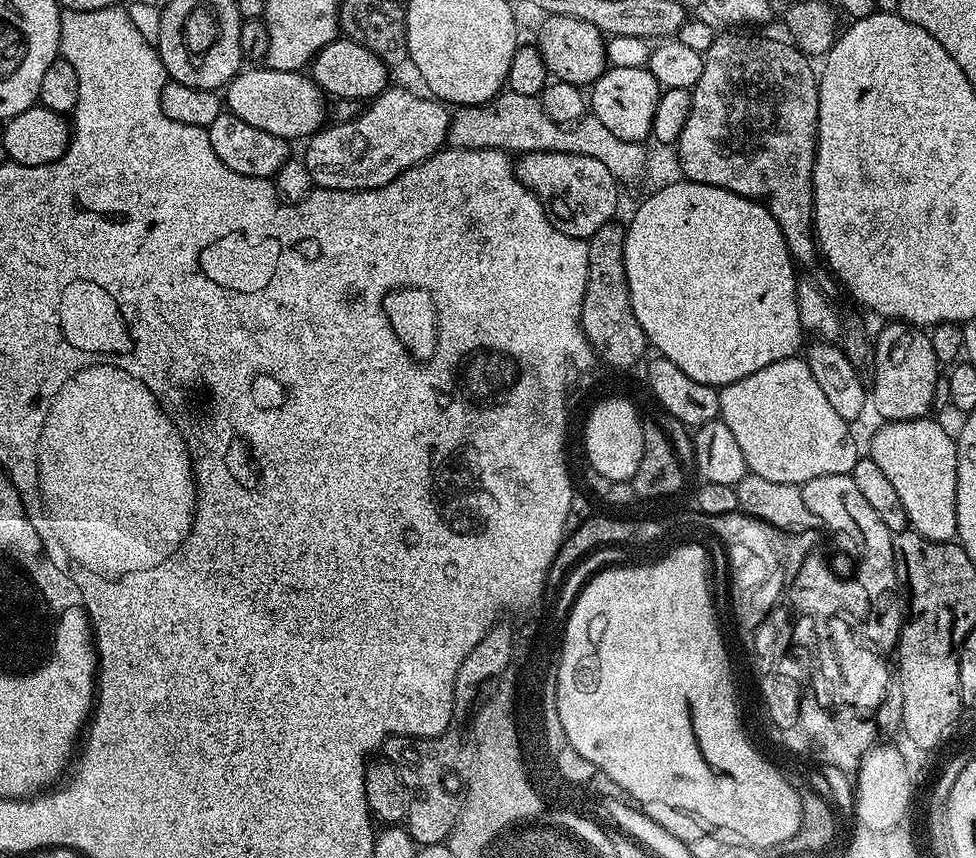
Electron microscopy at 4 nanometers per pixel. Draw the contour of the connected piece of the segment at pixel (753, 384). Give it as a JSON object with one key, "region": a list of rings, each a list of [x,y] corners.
{"region":[[[799,355],[786,358],[782,362],[770,362],[770,366],[762,366],[762,370],[754,370],[754,374],[746,374],[746,378],[738,378],[738,382],[730,382],[719,389],[720,393],[720,414],[719,419],[730,426],[730,431],[734,434],[734,439],[738,441],[738,446],[742,450],[742,458],[746,458],[746,466],[751,475],[758,478],[767,478],[769,482],[790,482],[791,484],[805,484],[810,482],[810,478],[822,478],[830,474],[842,474],[847,476],[852,473],[858,453],[856,453],[856,440],[852,437],[849,421],[842,418],[842,414],[834,411],[834,406],[830,406],[830,401],[826,399],[826,394],[822,394],[814,374],[810,374],[810,366],[807,359]]]}

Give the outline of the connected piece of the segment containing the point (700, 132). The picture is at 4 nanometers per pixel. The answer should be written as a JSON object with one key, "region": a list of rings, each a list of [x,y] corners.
{"region":[[[734,30],[719,33],[714,42],[711,43],[710,50],[703,55],[702,75],[694,88],[691,89],[692,105],[690,106],[690,118],[686,118],[686,126],[682,126],[680,139],[674,145],[675,154],[680,160],[683,179],[693,184],[705,184],[706,186],[718,186],[722,190],[730,190],[739,196],[745,196],[751,200],[756,200],[770,210],[774,222],[782,230],[786,238],[788,252],[792,256],[792,262],[802,273],[803,279],[822,290],[829,296],[835,297],[838,292],[838,284],[831,272],[828,271],[820,254],[820,247],[816,244],[816,233],[812,226],[812,171],[816,161],[816,131],[818,130],[818,88],[819,79],[809,57],[789,41],[776,40],[774,38],[762,38],[760,36],[750,36],[748,34],[736,34]]]}

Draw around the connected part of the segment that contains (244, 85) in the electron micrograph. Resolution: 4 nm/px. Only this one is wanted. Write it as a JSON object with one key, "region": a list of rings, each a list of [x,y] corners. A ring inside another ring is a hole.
{"region":[[[248,66],[237,72],[236,77],[226,85],[227,92],[227,111],[242,118],[242,122],[249,126],[266,130],[266,134],[278,134],[278,138],[289,142],[307,141],[325,127],[330,116],[326,94],[313,82],[311,75],[303,71],[287,72],[267,66]]]}

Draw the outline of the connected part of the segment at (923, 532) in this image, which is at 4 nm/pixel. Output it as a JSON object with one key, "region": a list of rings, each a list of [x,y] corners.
{"region":[[[897,418],[881,423],[881,428],[872,436],[870,458],[878,462],[878,467],[886,474],[886,479],[894,485],[898,499],[906,510],[906,518],[911,531],[922,538],[934,542],[956,540],[958,514],[956,513],[956,491],[958,490],[958,458],[953,433],[948,433],[933,418]]]}

